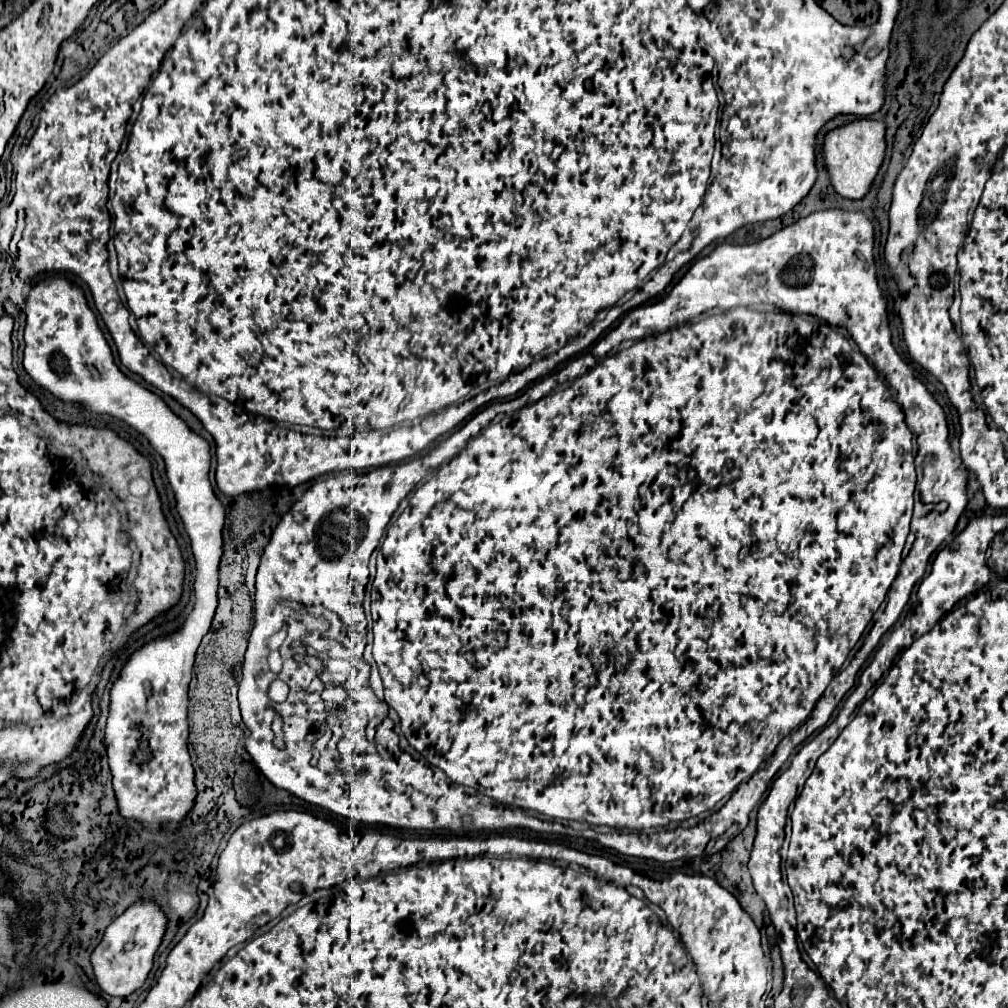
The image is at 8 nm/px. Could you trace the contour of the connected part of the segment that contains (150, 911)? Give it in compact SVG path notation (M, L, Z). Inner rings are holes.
M153 902L133 904L107 926L101 942L97 944L97 948L91 954L95 980L105 994L129 996L137 988L143 986L143 982L147 980L147 974L153 966L153 956L165 934L165 926L167 926L167 918L161 912L161 908Z

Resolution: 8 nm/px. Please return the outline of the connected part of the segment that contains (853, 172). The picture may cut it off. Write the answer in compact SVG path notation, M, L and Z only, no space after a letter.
M855 120L829 132L825 136L823 156L833 188L845 198L861 200L871 190L871 184L883 164L885 148L885 124L879 120Z

